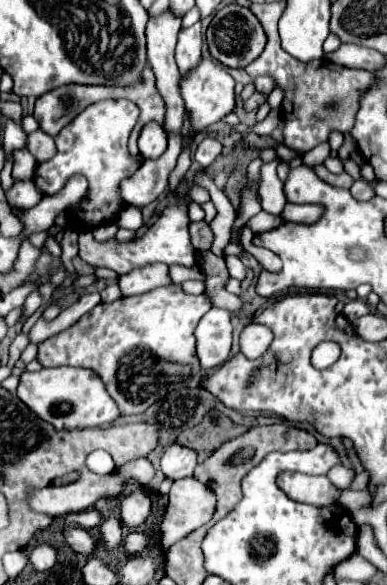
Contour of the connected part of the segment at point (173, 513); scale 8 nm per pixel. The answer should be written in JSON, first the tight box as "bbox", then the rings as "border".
{"bbox":[162,477,216,551],"border":[[[194,477],[178,479],[172,483],[168,507],[162,521],[162,547],[168,551],[176,541],[206,525],[216,509],[216,497],[210,487]]]}

